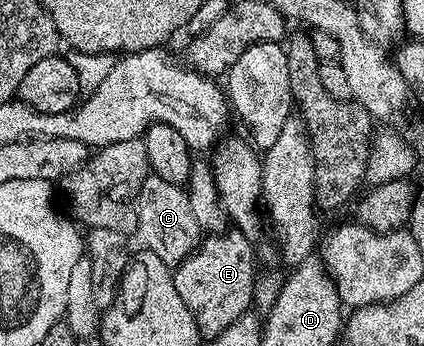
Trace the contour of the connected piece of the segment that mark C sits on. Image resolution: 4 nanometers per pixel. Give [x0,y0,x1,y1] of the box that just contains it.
[135,176,203,267]

